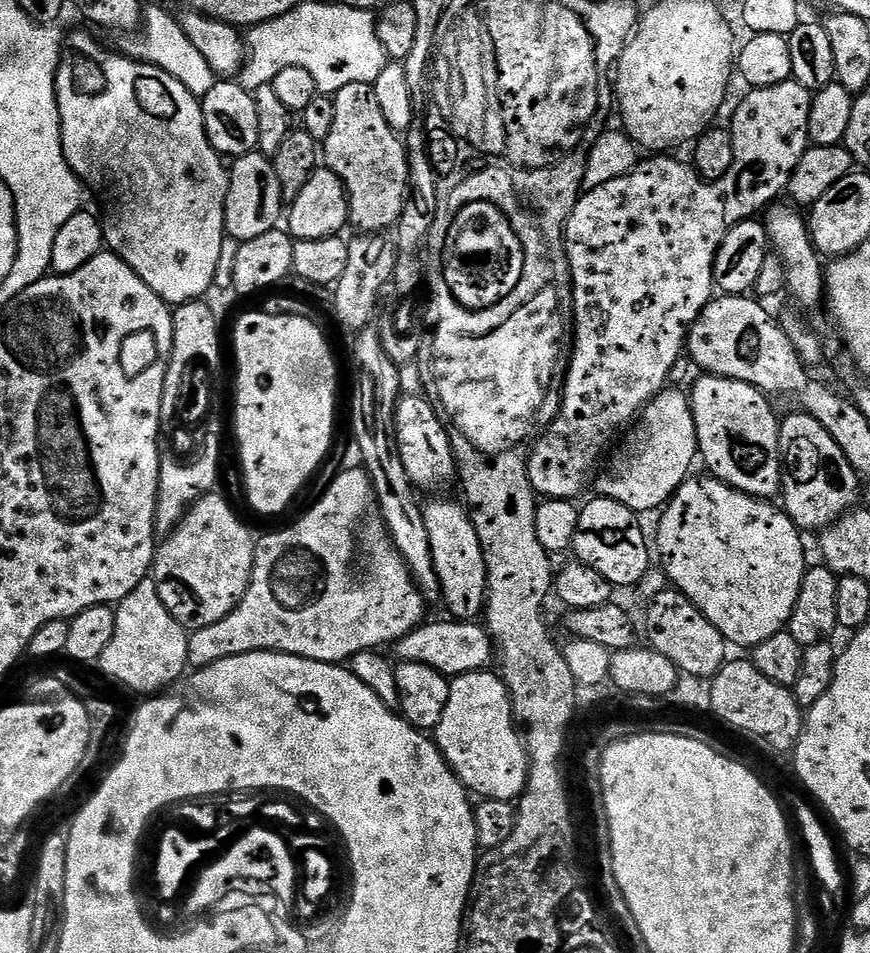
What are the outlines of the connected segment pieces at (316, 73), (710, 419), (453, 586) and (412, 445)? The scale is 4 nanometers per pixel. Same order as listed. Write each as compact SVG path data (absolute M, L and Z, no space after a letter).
M342 2L336 4L304 4L297 3L286 14L273 20L255 25L252 33L246 36L246 59L240 70L239 83L249 90L261 88L263 84L271 84L278 70L286 70L286 66L302 66L313 76L317 93L334 94L342 90L342 86L351 84L375 84L378 74L390 63L386 50L382 50L382 42L378 42L376 16L366 10L350 10Z
M697 375L690 387L699 459L715 479L734 490L771 501L781 495L779 436L781 417L776 417L767 395L744 380Z
M432 500L423 505L426 530L430 533L430 554L434 554L434 570L438 570L440 596L448 607L447 615L457 622L481 619L488 598L488 571L478 534L463 503Z
M405 395L396 404L395 432L396 445L402 464L415 487L432 488L446 483L455 477L456 463L453 461L448 428L439 411L421 395Z

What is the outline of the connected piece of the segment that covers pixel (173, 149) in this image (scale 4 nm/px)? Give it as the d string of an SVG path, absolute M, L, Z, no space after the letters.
M72 32L68 36L68 41L64 44L64 56L59 57L60 69L56 72L56 101L58 102L58 110L60 111L60 145L64 151L66 162L71 166L72 173L80 177L85 185L93 184L96 188L104 188L107 184L121 184L124 187L124 193L120 196L120 228L105 227L104 239L107 247L115 252L121 260L131 266L134 274L138 274L138 278L142 278L142 282L146 282L146 286L150 286L150 290L154 290L154 294L158 294L164 303L169 306L179 306L188 304L192 300L199 300L207 297L208 291L213 291L216 283L216 271L218 270L218 258L222 255L222 242L226 238L224 231L224 211L226 210L226 194L228 193L228 178L230 175L229 169L226 167L225 161L222 159L219 152L212 147L212 143L208 140L208 135L204 129L204 109L201 101L194 94L190 94L190 90L186 90L186 86L182 86L182 82L178 82L178 78L174 78L170 74L166 74L166 70L155 68L153 64L147 62L137 62L135 59L129 58L127 55L119 56L116 52L107 52L94 37L88 32Z

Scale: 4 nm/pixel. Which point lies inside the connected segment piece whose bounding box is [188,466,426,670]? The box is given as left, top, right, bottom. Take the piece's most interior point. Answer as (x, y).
(280, 612)

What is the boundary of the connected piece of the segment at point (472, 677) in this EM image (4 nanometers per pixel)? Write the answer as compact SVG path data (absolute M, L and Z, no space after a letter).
M495 671L467 672L451 681L450 699L434 739L469 793L477 792L484 800L519 801L528 784L528 749L512 715L512 695Z

